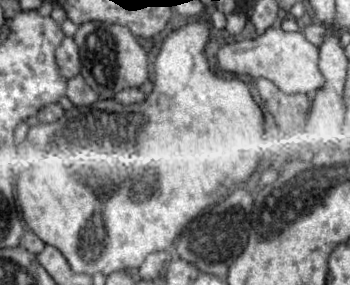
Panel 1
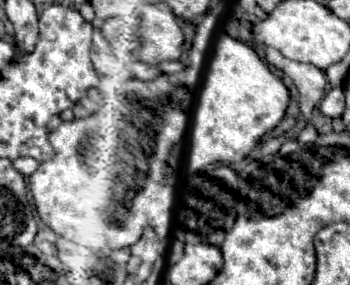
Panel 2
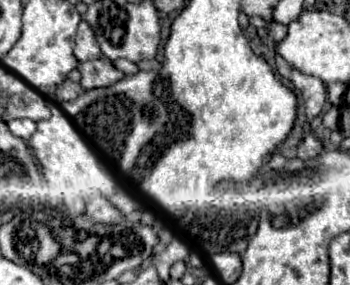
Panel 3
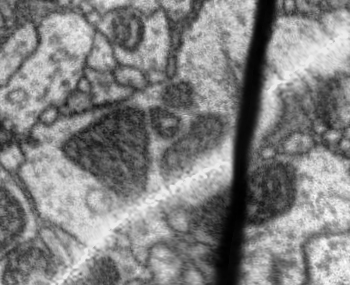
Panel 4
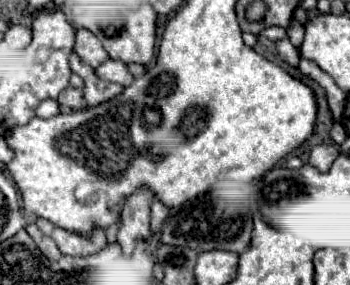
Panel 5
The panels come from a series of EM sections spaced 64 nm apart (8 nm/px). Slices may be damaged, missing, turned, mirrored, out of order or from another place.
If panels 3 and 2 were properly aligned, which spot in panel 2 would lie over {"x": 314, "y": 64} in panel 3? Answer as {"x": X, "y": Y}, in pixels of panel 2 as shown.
{"x": 308, "y": 52}

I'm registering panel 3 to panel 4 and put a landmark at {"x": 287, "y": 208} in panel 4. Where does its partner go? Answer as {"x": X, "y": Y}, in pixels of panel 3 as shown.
{"x": 316, "y": 211}

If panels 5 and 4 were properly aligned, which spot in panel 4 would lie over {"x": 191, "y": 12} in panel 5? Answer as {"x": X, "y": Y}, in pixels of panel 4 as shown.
{"x": 201, "y": 18}

